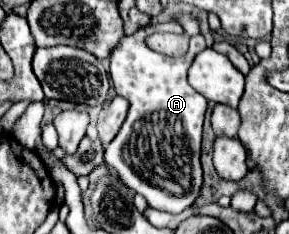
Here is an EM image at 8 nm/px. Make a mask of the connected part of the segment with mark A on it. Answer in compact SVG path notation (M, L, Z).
M177 22L151 24L137 30L123 40L111 52L111 82L119 96L129 100L129 114L105 150L105 162L117 170L119 178L133 192L145 196L151 208L179 214L189 208L201 194L203 170L201 170L201 128L207 110L207 100L195 92L187 82L187 70L193 58L205 50L205 38L201 34L191 36L189 50L179 56L165 56L153 52L145 40L153 32L183 34Z

